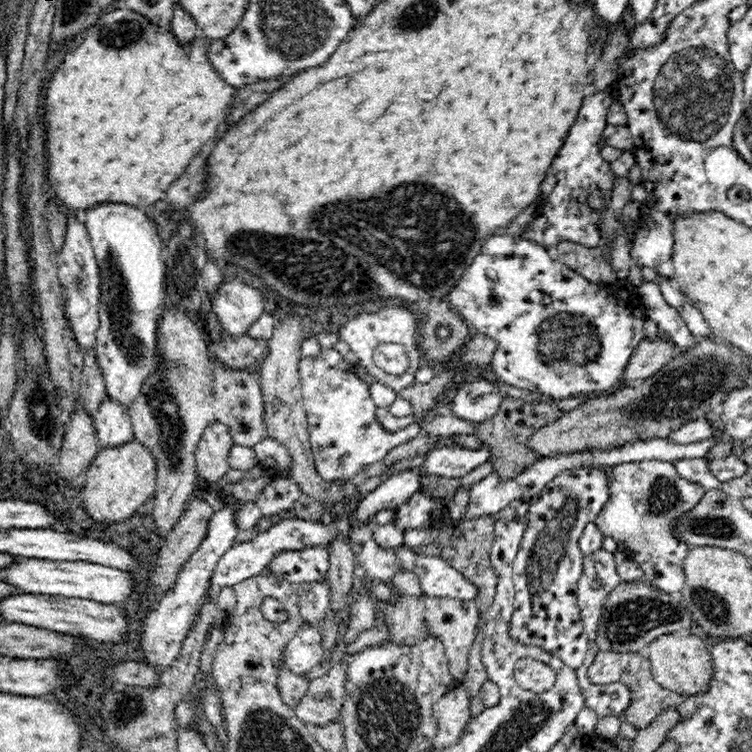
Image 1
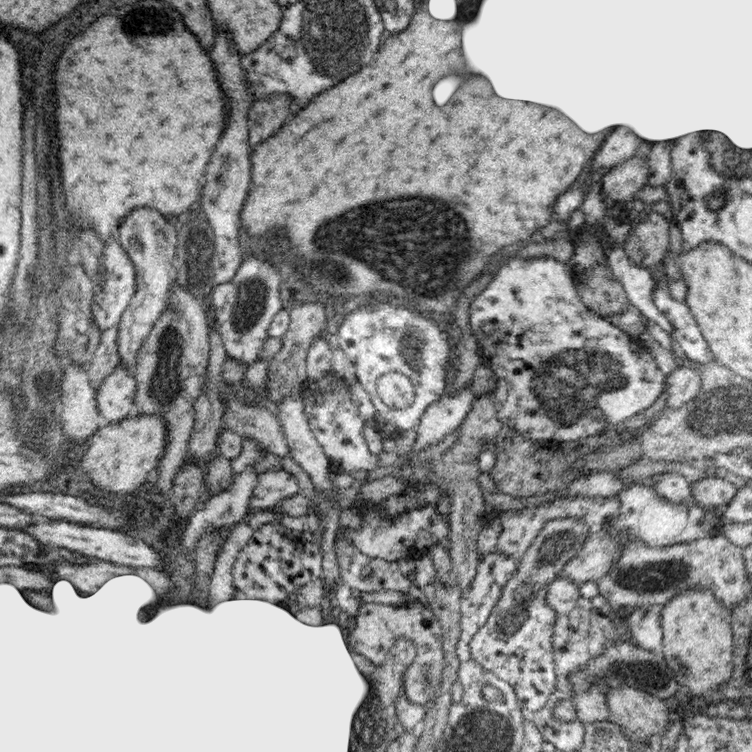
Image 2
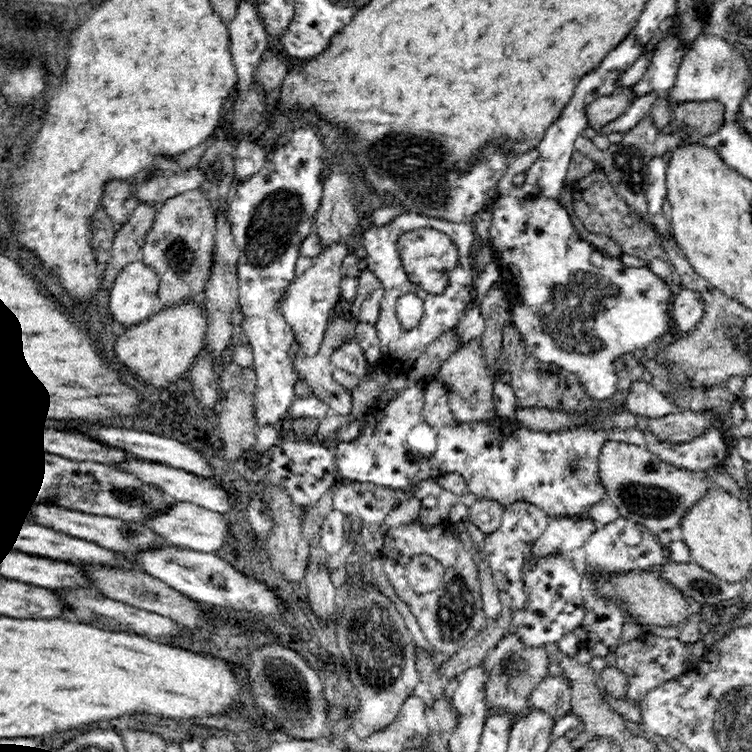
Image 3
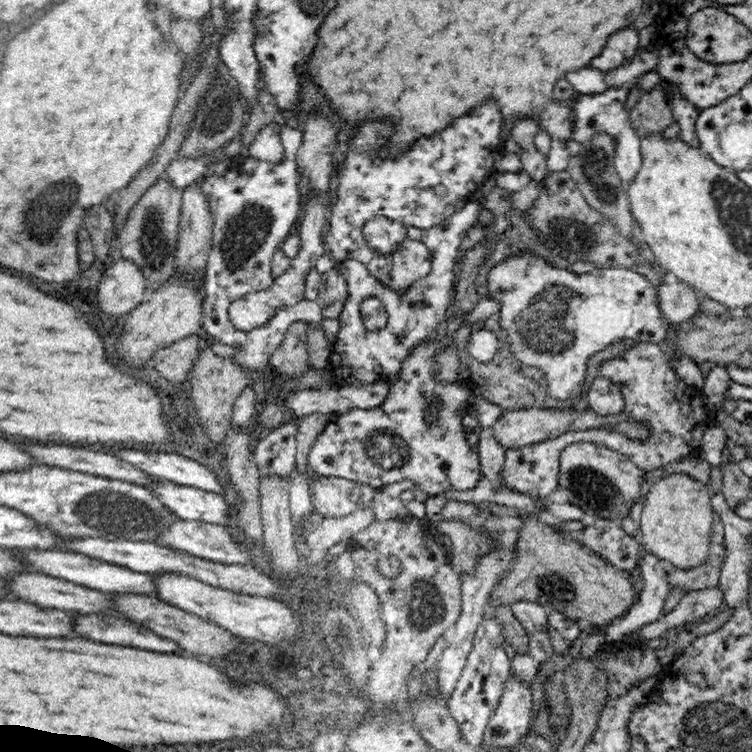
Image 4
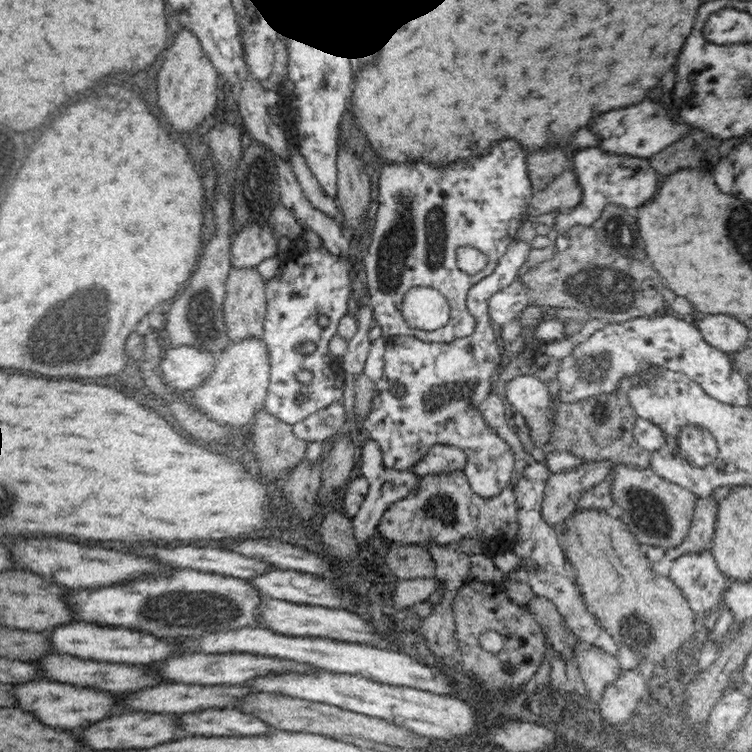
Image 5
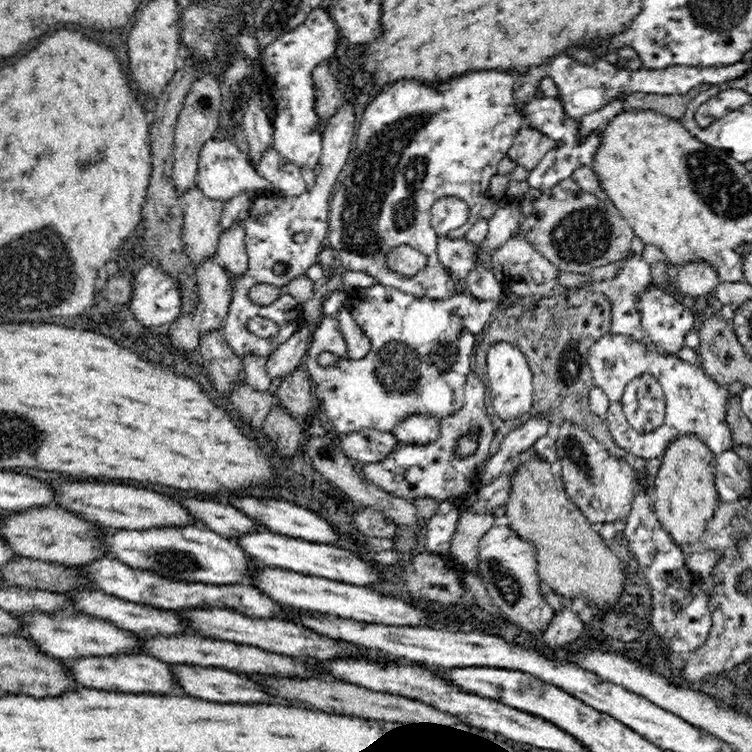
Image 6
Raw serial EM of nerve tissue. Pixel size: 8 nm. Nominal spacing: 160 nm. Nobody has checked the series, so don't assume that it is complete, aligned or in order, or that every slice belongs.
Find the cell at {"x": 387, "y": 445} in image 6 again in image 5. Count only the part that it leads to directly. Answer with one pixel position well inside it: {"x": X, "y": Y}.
{"x": 386, "y": 486}

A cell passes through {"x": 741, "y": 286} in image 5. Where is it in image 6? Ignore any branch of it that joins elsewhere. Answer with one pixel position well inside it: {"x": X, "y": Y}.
{"x": 696, "y": 203}

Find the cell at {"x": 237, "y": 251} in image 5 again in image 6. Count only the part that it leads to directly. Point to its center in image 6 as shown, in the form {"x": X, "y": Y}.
{"x": 224, "y": 170}

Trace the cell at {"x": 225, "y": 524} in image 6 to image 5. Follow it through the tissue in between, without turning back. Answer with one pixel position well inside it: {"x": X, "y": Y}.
{"x": 223, "y": 563}

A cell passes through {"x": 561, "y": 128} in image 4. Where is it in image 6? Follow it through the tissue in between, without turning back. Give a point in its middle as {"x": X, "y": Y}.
{"x": 530, "y": 147}

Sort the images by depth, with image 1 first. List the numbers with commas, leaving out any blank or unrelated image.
1, 2, 3, 4, 5, 6

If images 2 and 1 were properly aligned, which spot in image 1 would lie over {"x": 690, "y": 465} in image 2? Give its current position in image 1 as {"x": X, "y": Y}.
{"x": 674, "y": 432}

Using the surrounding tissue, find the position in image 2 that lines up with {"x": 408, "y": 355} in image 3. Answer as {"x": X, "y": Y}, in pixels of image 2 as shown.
{"x": 395, "y": 438}

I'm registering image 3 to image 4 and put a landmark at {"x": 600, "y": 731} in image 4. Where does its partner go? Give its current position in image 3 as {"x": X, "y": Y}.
{"x": 637, "y": 725}

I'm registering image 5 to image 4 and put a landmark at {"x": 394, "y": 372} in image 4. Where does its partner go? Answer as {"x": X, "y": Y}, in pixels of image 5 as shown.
{"x": 441, "y": 433}

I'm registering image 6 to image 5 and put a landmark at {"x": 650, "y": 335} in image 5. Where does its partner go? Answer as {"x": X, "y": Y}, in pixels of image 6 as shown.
{"x": 614, "y": 291}

